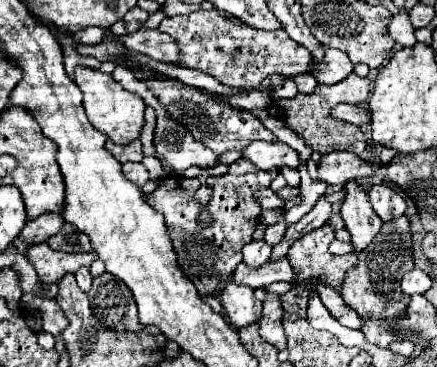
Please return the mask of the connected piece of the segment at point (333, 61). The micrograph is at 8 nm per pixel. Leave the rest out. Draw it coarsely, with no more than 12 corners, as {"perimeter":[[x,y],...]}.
{"perimeter":[[326,47],[326,59],[310,73],[334,85],[352,73],[344,51]]}

